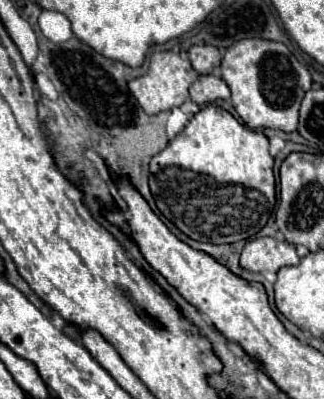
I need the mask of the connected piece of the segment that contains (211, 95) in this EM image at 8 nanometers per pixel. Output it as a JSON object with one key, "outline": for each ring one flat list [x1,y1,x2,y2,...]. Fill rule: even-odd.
{"outline":[[199,75,197,81,191,85,189,93,191,93,191,101,197,105,213,103,217,99,227,101,231,95,227,83,217,75]]}

